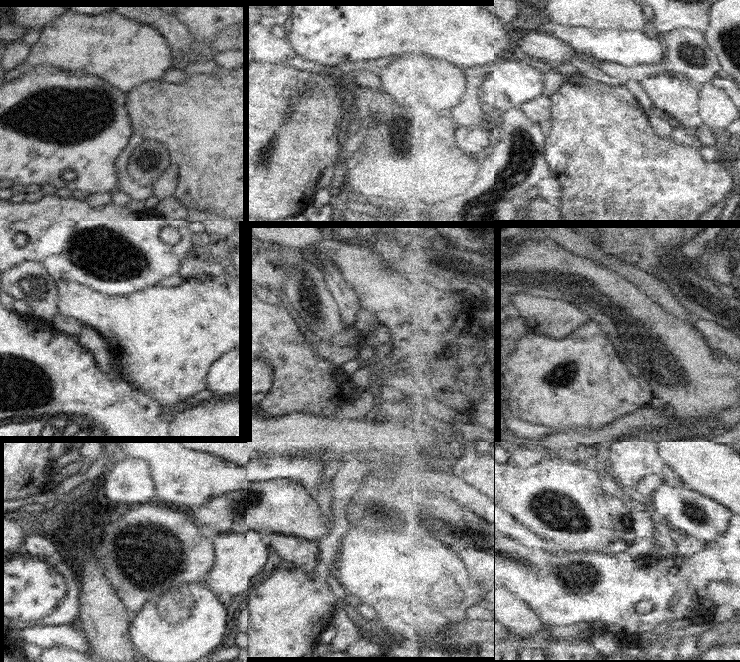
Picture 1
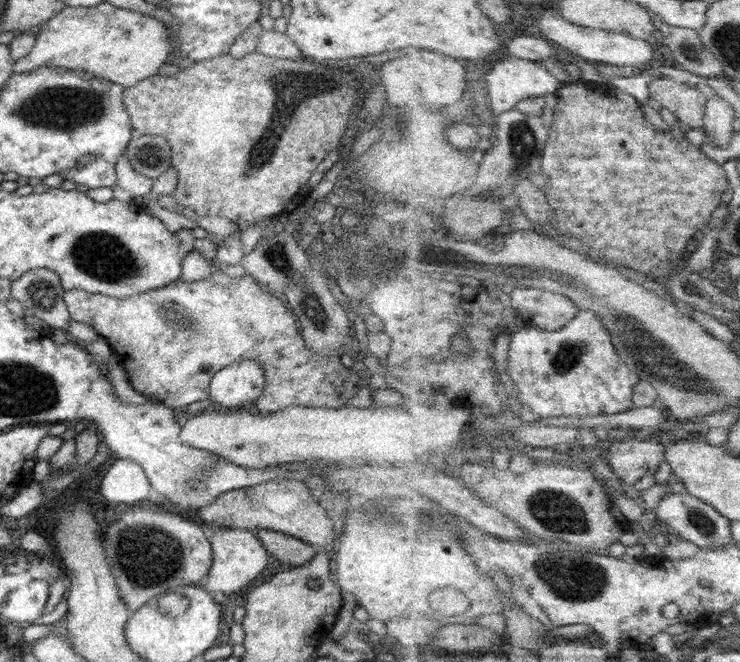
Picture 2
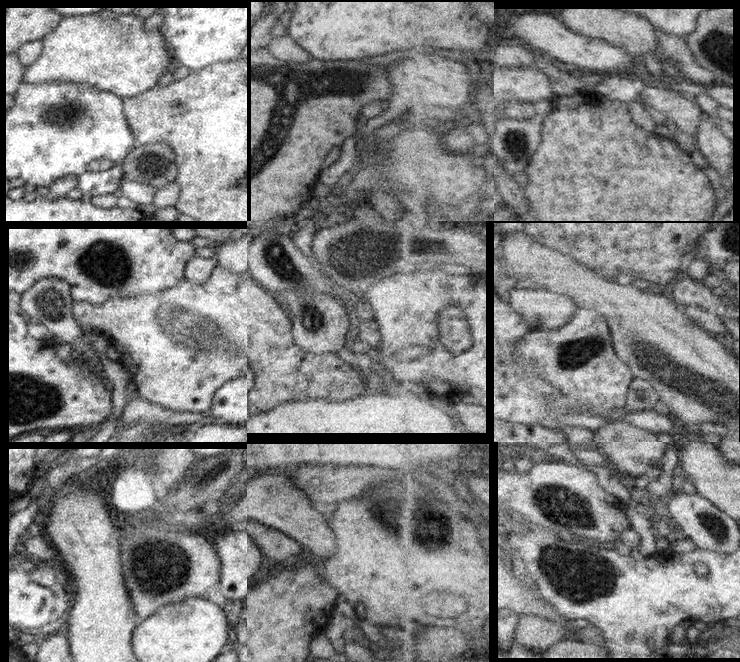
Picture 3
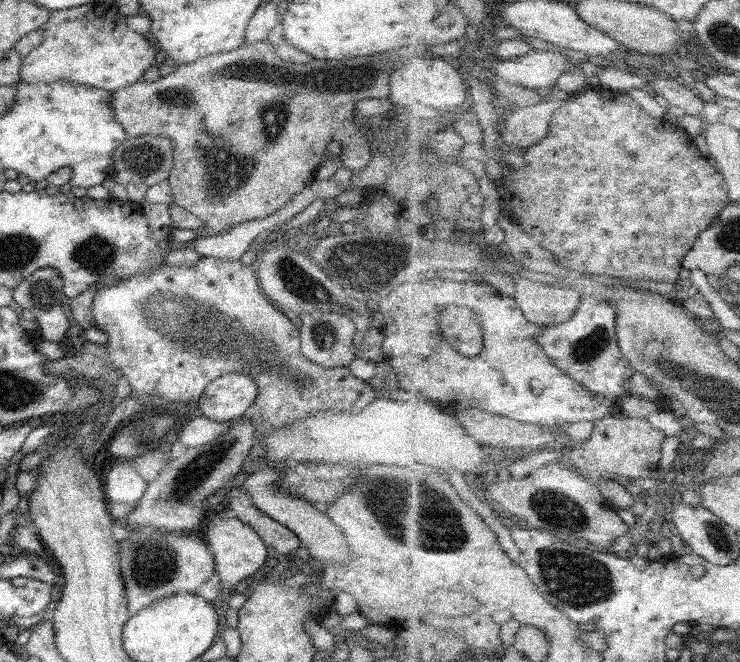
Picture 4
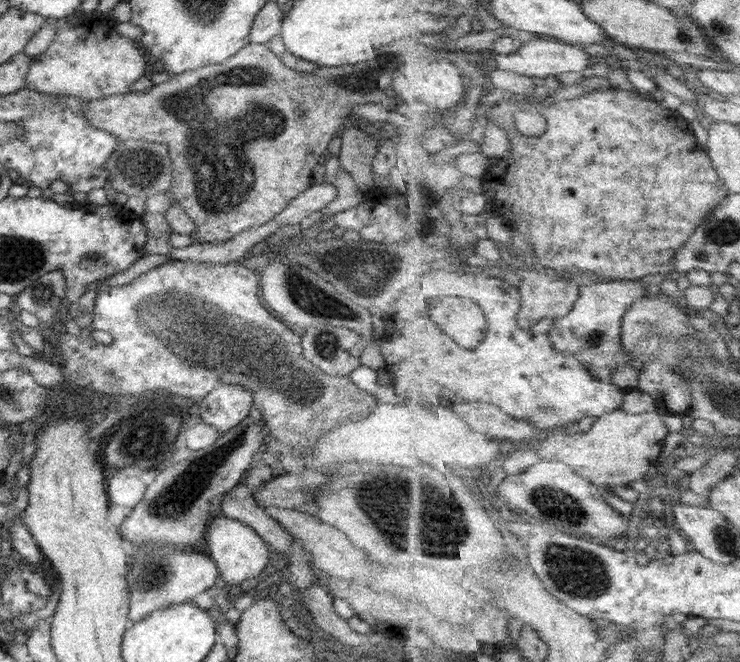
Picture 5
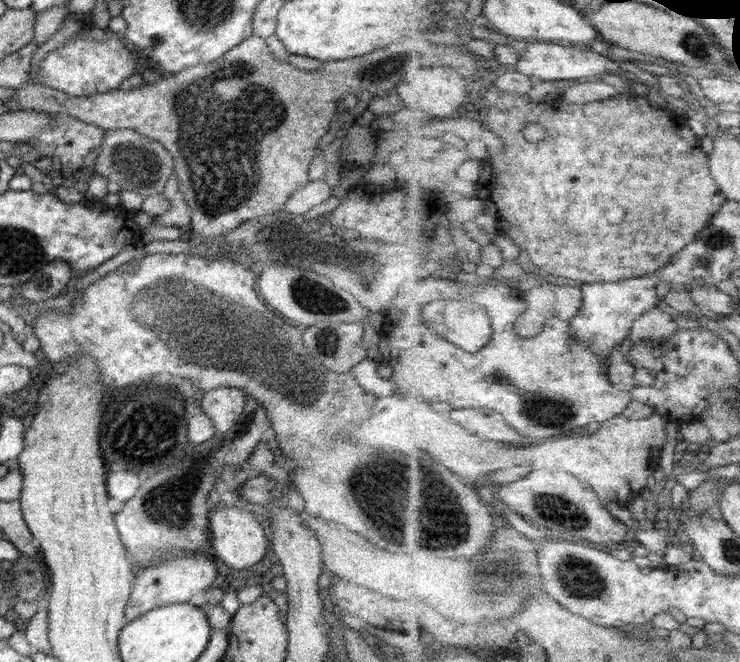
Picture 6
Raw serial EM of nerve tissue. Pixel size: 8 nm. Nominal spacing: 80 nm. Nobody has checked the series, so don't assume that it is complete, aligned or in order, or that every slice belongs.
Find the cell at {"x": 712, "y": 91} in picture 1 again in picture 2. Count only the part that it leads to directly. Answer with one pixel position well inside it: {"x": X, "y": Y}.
{"x": 719, "y": 126}

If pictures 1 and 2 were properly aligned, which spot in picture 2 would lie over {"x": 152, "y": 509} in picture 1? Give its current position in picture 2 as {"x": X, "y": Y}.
{"x": 149, "y": 507}

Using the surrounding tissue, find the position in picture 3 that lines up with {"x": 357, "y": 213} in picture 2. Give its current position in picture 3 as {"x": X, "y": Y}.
{"x": 361, "y": 214}

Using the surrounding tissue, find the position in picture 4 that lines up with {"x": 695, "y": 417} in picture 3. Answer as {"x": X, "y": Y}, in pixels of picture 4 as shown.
{"x": 697, "y": 415}

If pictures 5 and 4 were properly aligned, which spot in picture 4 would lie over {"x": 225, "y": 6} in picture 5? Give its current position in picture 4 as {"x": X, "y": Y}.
{"x": 224, "y": 0}

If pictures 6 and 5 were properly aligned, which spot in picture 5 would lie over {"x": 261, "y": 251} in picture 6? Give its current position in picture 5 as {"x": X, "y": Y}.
{"x": 262, "y": 257}

